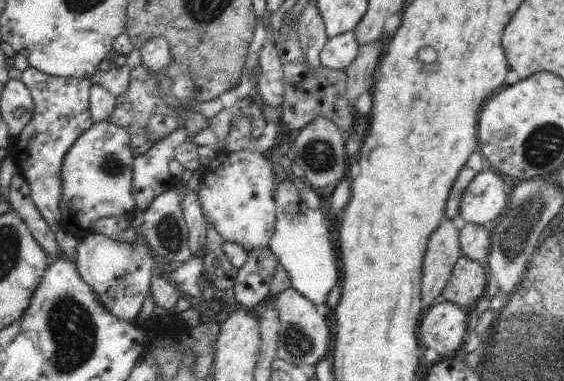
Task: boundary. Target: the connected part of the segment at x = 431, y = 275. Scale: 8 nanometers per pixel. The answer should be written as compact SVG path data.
M446 219L432 235L428 241L428 249L424 255L424 271L422 271L422 301L424 307L430 307L436 303L435 299L442 293L444 286L450 279L454 264L463 255L459 242L459 222Z

